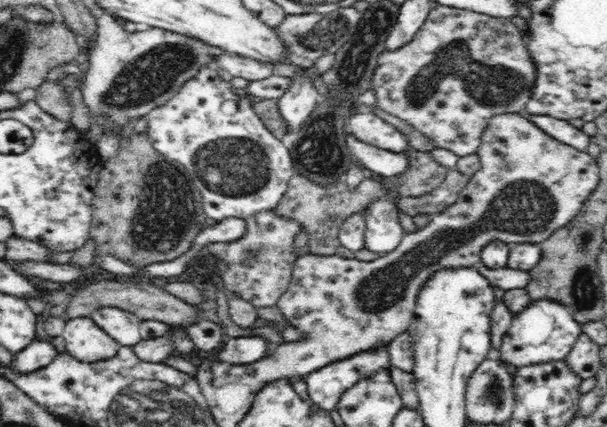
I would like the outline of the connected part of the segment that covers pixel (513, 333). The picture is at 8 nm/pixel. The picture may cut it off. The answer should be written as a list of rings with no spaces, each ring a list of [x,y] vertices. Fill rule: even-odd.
[[[550,299],[533,300],[513,316],[509,331],[502,337],[494,356],[514,367],[564,360],[582,333],[582,325],[566,305]]]

